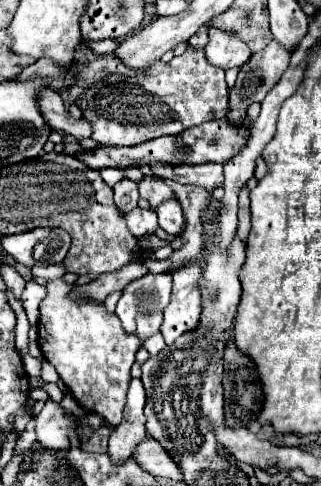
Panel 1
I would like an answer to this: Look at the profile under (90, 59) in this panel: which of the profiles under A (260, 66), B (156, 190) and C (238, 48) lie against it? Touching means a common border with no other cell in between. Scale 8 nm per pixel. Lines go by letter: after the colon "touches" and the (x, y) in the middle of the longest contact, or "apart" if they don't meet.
A: touches (228, 103)
B: apart
C: touches (210, 62)

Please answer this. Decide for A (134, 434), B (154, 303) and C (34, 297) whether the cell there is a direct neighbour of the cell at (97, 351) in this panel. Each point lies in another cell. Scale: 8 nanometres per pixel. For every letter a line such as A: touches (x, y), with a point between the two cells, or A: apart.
A: touches (125, 403)
B: touches (126, 330)
C: touches (39, 304)

